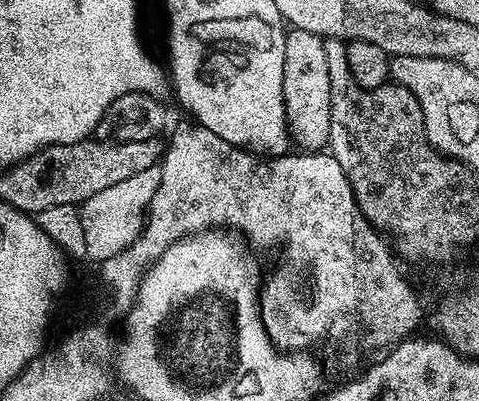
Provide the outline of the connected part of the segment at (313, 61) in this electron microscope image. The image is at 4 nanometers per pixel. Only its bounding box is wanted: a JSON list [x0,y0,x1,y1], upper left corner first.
[283,31,331,149]

